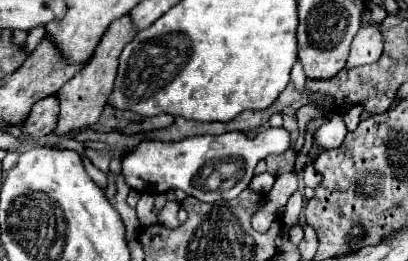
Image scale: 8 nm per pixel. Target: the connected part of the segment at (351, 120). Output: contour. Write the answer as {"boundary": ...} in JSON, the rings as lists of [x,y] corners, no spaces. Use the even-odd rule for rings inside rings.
{"boundary":[[[356,105],[351,106],[348,110],[344,110],[344,112],[342,112],[342,119],[344,120],[349,132],[354,131],[358,127],[358,124],[361,121],[360,116],[363,111],[364,108],[362,108],[362,106]]]}

